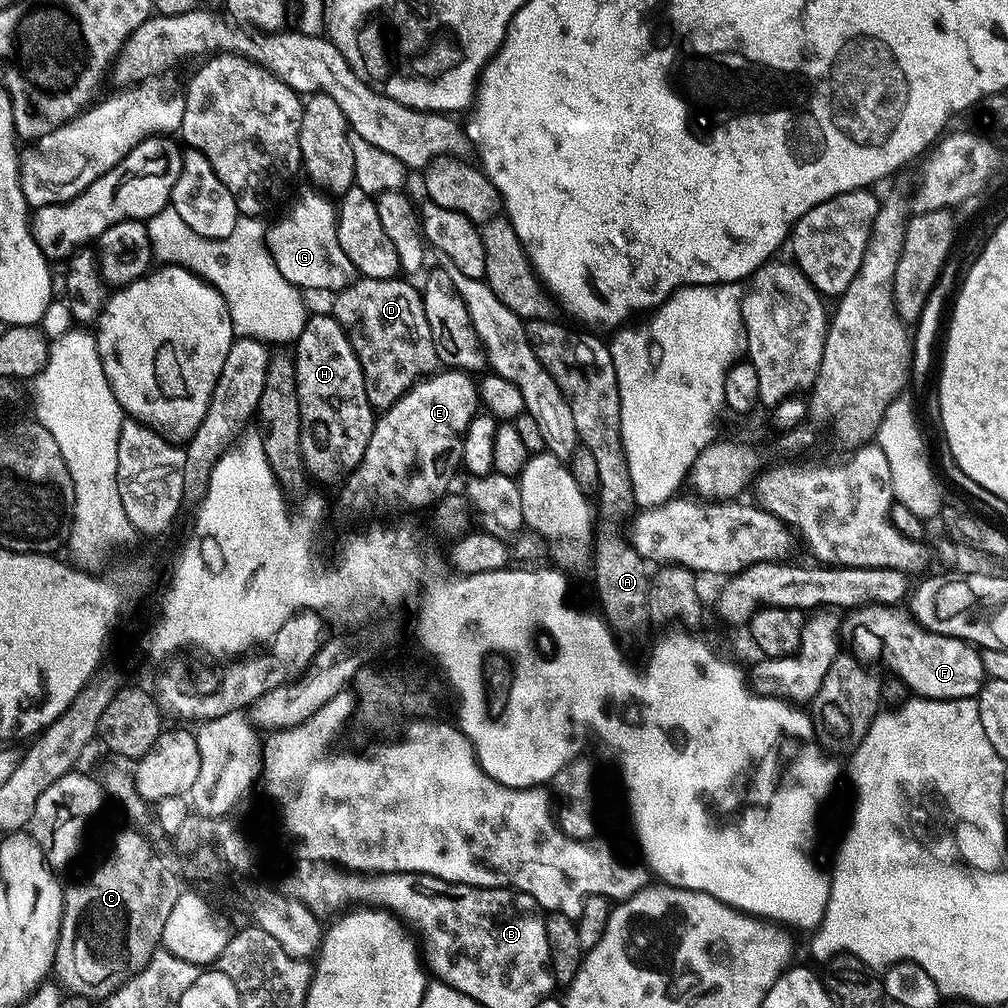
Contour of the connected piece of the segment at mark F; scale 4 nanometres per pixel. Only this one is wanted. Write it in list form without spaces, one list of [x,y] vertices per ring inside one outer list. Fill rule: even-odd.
[[[873,606],[859,613],[860,625],[852,632],[852,640],[864,652],[872,656],[884,655],[884,660],[902,678],[917,697],[930,700],[967,700],[979,697],[986,683],[981,649],[966,640],[943,636],[924,628],[907,611],[900,606]]]

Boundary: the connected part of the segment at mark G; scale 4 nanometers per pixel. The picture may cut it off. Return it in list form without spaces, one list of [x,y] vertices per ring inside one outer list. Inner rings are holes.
[[[306,184],[294,206],[266,234],[275,265],[288,282],[301,290],[337,292],[356,278],[353,263],[342,248],[338,232],[337,205],[321,189]]]

